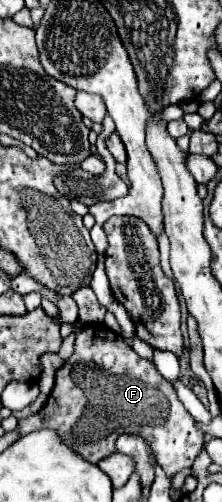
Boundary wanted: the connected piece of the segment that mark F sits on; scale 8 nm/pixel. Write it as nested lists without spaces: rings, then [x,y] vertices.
[[[104,322],[84,324],[82,330],[76,332],[76,352],[56,372],[56,384],[54,384],[54,390],[46,406],[38,414],[18,422],[18,430],[22,436],[34,430],[42,430],[42,428],[56,430],[68,446],[72,446],[78,454],[82,454],[88,462],[94,462],[94,464],[116,452],[116,438],[120,434],[126,434],[126,432],[138,434],[150,444],[152,452],[156,454],[158,464],[164,468],[170,480],[182,468],[190,468],[194,464],[194,458],[204,450],[204,444],[206,444],[204,432],[196,426],[196,420],[182,406],[180,398],[176,396],[174,386],[160,376],[154,362],[138,356],[124,342],[124,338],[112,332]]]

